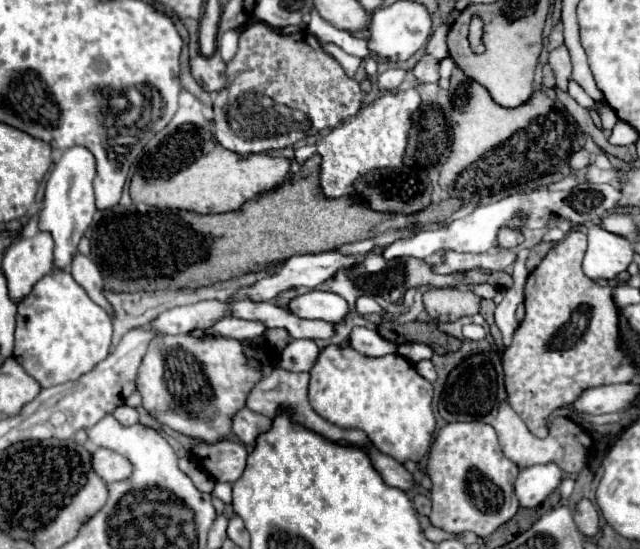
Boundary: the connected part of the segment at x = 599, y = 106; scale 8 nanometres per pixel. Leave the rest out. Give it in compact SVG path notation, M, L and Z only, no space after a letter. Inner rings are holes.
M595 101L595 103L593 103L593 109L601 115L603 129L613 129L613 125L617 123L617 115L615 115L615 111L613 111L613 109L607 109L605 103L601 103L601 101Z

